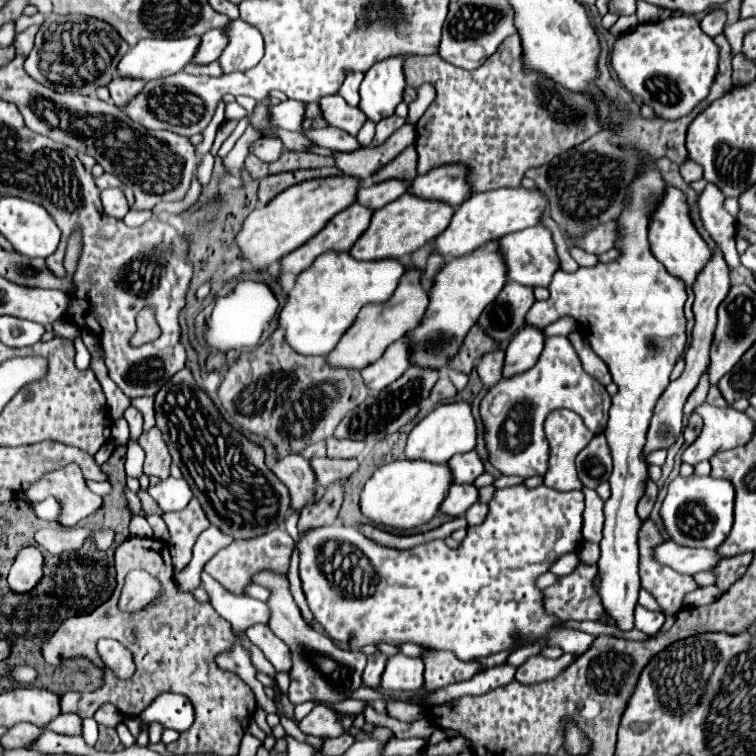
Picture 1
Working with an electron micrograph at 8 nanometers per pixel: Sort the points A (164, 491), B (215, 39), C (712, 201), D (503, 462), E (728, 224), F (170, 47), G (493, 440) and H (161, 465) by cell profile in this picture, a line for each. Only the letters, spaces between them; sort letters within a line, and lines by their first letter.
A
B
C E
D G
F
H

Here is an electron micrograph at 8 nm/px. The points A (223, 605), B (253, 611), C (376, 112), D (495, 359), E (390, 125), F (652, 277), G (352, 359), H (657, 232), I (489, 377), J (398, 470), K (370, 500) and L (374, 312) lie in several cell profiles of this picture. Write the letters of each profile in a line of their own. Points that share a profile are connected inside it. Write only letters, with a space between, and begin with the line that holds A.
A B
C
D I
E
F
G L
H
J K

